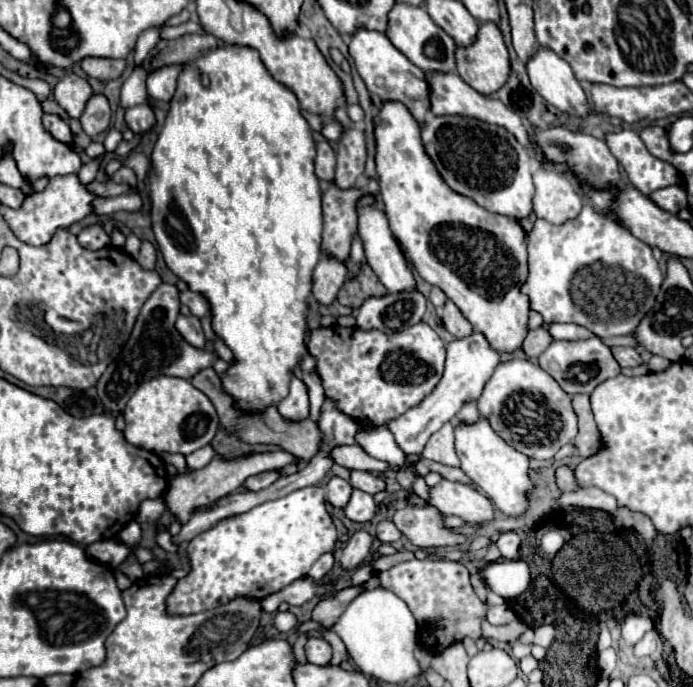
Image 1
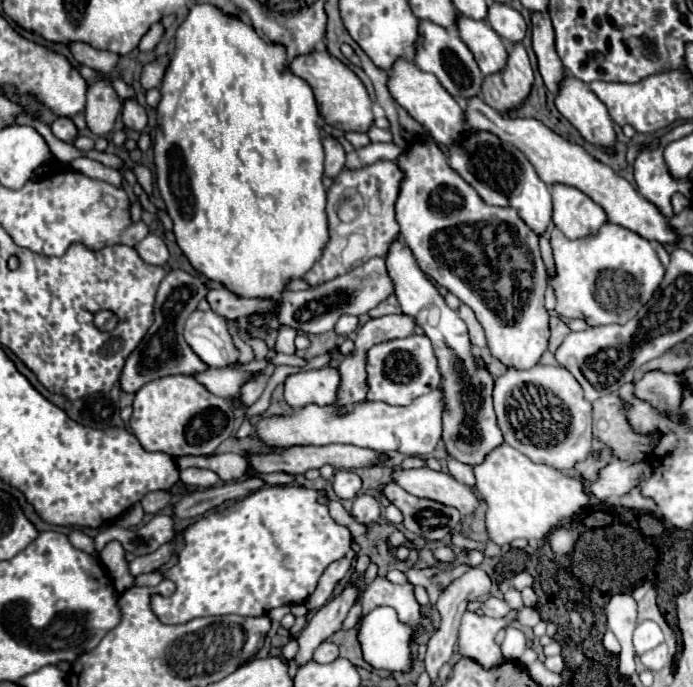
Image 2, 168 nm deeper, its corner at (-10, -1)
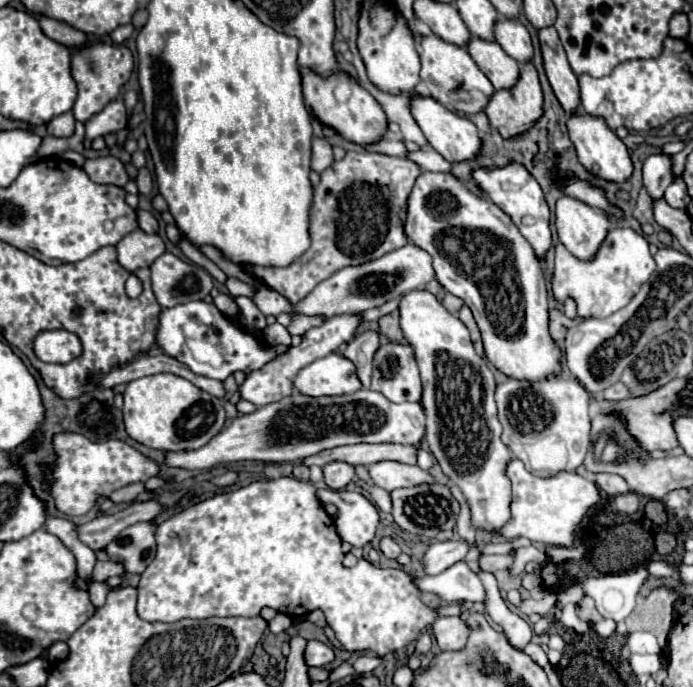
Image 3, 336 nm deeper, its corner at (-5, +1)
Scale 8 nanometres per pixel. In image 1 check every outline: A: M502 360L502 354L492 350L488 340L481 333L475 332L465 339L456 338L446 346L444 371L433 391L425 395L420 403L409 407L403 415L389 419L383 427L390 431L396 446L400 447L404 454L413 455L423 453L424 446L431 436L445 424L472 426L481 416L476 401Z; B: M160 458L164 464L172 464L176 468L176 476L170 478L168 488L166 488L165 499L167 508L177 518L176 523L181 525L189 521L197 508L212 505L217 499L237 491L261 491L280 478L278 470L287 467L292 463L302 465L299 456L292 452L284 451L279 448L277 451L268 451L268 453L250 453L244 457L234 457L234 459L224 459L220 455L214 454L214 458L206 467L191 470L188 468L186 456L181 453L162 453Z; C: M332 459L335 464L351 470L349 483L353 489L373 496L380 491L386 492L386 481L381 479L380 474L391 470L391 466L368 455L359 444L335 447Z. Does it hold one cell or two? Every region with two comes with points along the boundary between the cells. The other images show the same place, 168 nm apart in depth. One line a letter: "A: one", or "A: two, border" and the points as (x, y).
A: two, border (475, 401), (469, 399), (450, 419), (451, 422)
B: two, border (276, 471), (265, 470), (251, 474), (243, 481), (242, 489)
C: two, border (351, 470), (372, 471), (379, 475)

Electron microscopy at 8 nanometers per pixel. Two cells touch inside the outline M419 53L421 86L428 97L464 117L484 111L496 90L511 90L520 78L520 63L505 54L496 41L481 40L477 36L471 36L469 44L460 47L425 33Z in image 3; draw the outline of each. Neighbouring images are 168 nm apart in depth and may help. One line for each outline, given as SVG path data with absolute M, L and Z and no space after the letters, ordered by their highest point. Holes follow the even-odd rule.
M425 33L419 45L419 53L421 86L428 97L439 100L448 110L464 117L484 111L496 88L473 61L466 47L455 46L431 33Z
M471 36L466 50L496 90L511 90L515 87L520 78L520 63L505 54L496 41Z

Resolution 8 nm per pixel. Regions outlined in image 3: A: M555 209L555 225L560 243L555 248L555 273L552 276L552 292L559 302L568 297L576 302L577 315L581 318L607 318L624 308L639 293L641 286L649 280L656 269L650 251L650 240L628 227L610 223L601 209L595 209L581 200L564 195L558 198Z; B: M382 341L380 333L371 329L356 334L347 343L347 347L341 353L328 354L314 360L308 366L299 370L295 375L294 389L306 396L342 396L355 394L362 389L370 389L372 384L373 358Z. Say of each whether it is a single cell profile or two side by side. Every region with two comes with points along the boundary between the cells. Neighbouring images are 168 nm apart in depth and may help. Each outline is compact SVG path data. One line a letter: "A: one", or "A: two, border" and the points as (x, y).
A: two, border (613, 224), (597, 248), (597, 251), (586, 261), (573, 255), (560, 242)
B: two, border (341, 354), (355, 367), (357, 377), (363, 388)

